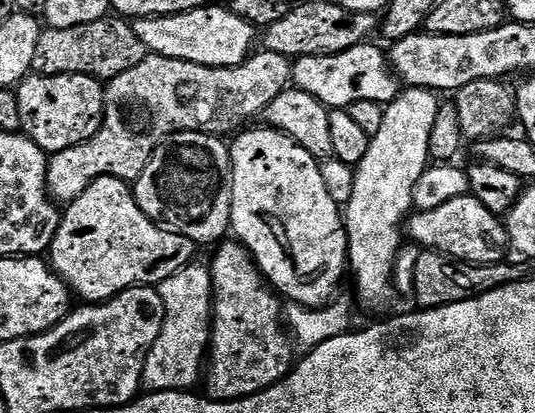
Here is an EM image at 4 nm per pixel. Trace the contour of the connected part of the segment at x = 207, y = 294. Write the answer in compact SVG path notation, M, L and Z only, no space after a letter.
M190 264L184 266L175 276L159 283L165 319L163 328L145 361L143 376L144 389L179 390L189 392L198 385L203 374L203 363L207 358L213 317L213 275L210 267Z

